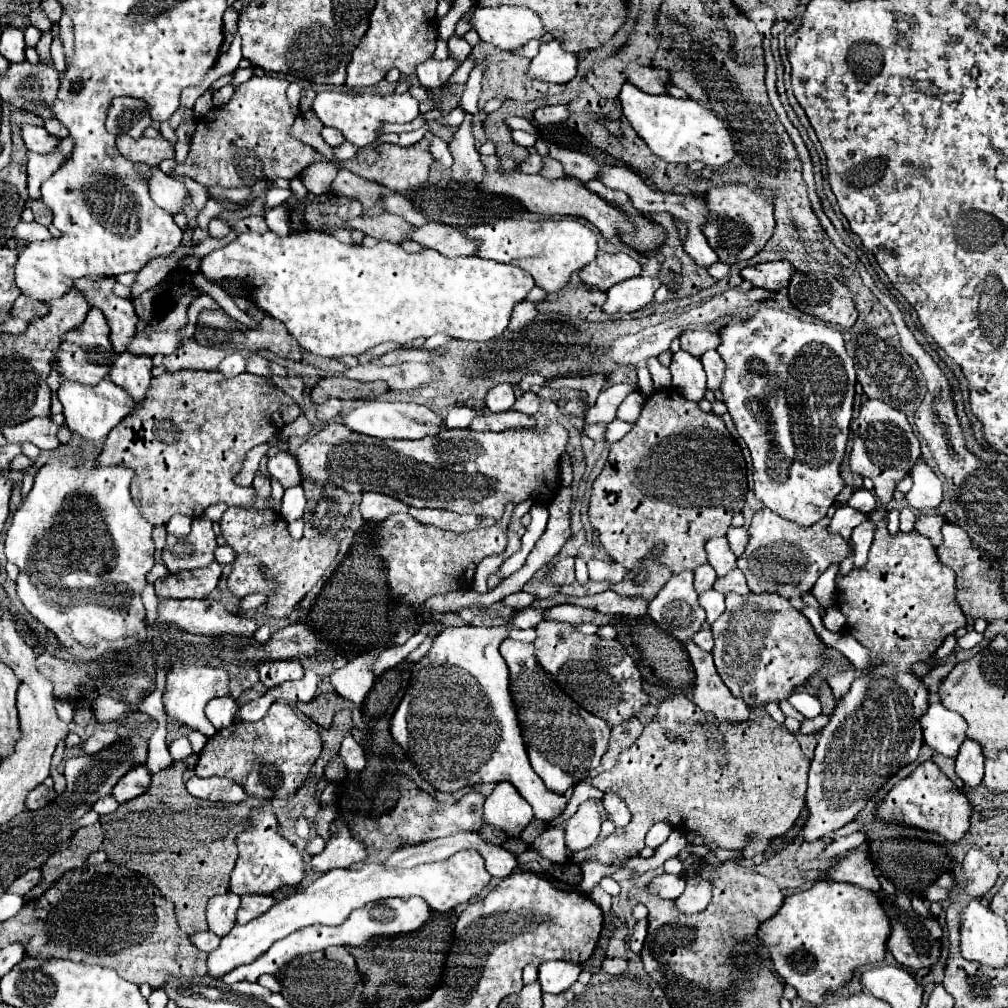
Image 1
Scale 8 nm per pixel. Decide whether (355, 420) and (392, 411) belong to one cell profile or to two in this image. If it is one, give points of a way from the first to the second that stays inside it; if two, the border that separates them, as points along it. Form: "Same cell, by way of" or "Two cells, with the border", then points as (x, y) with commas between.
Same cell, by way of (357, 419)

